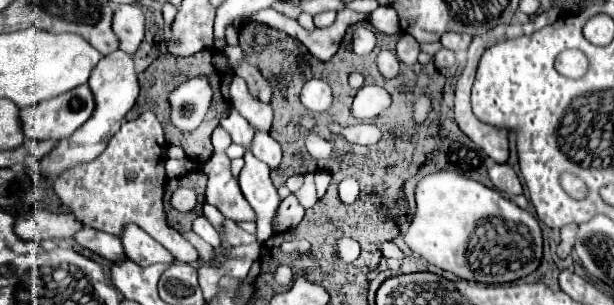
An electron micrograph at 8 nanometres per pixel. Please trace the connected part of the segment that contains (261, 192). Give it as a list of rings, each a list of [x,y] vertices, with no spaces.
[[[244,153],[244,161],[246,165],[238,177],[238,183],[250,207],[256,211],[256,237],[263,244],[272,235],[272,219],[276,217],[282,199],[270,181],[270,167],[252,153]]]

